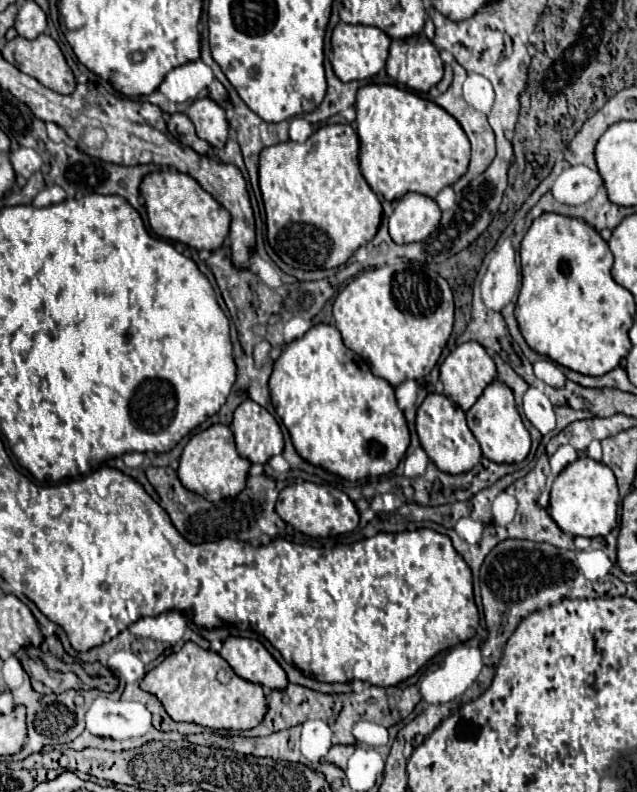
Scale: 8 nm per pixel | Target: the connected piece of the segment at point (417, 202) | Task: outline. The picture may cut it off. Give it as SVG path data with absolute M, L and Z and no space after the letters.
M406 193L390 215L390 237L396 243L414 243L426 239L440 223L442 211L432 197Z

